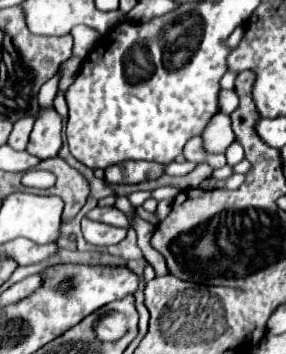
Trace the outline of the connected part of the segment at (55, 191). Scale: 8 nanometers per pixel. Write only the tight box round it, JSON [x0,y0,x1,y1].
[39,155,89,221]

